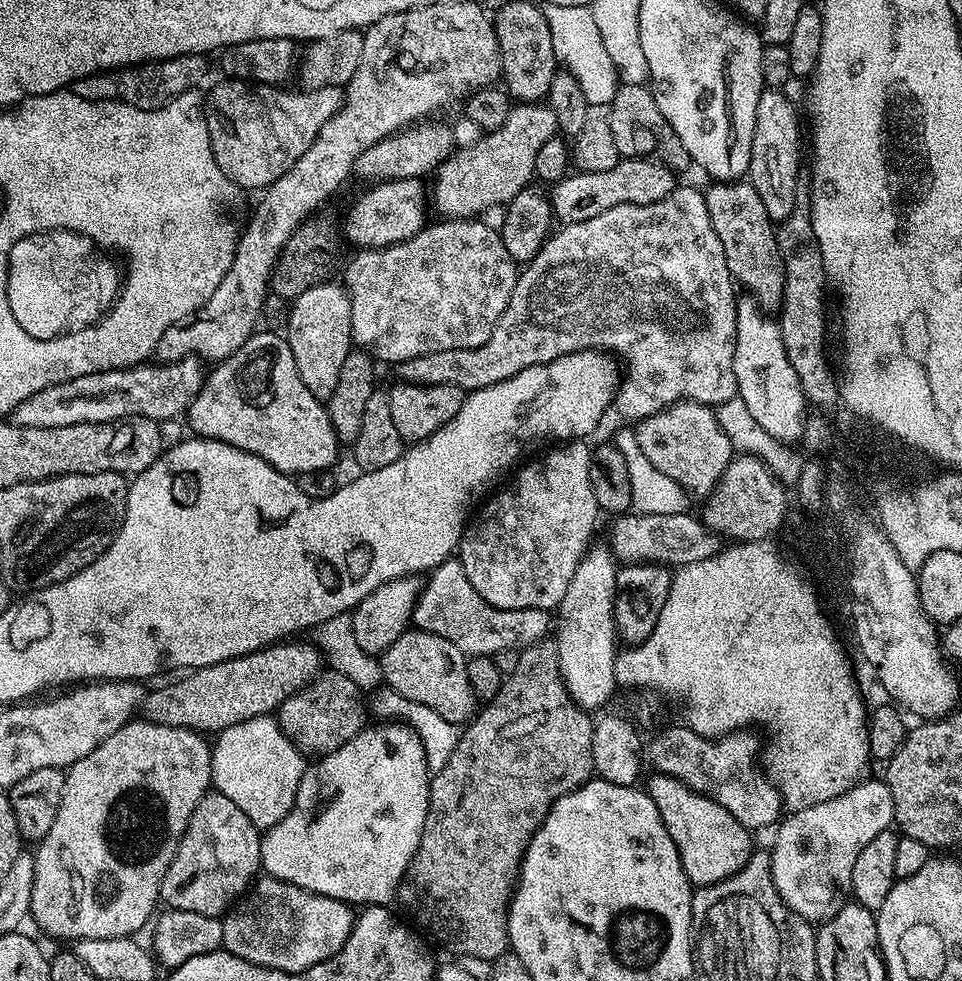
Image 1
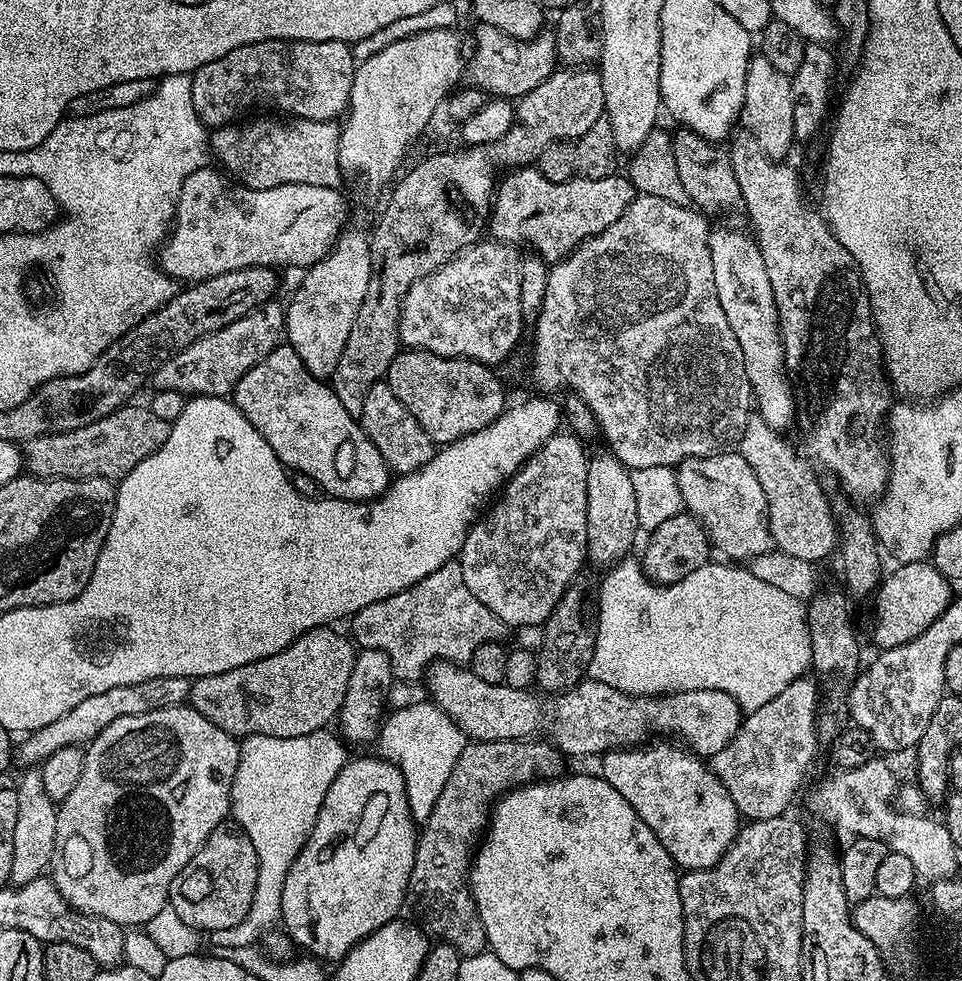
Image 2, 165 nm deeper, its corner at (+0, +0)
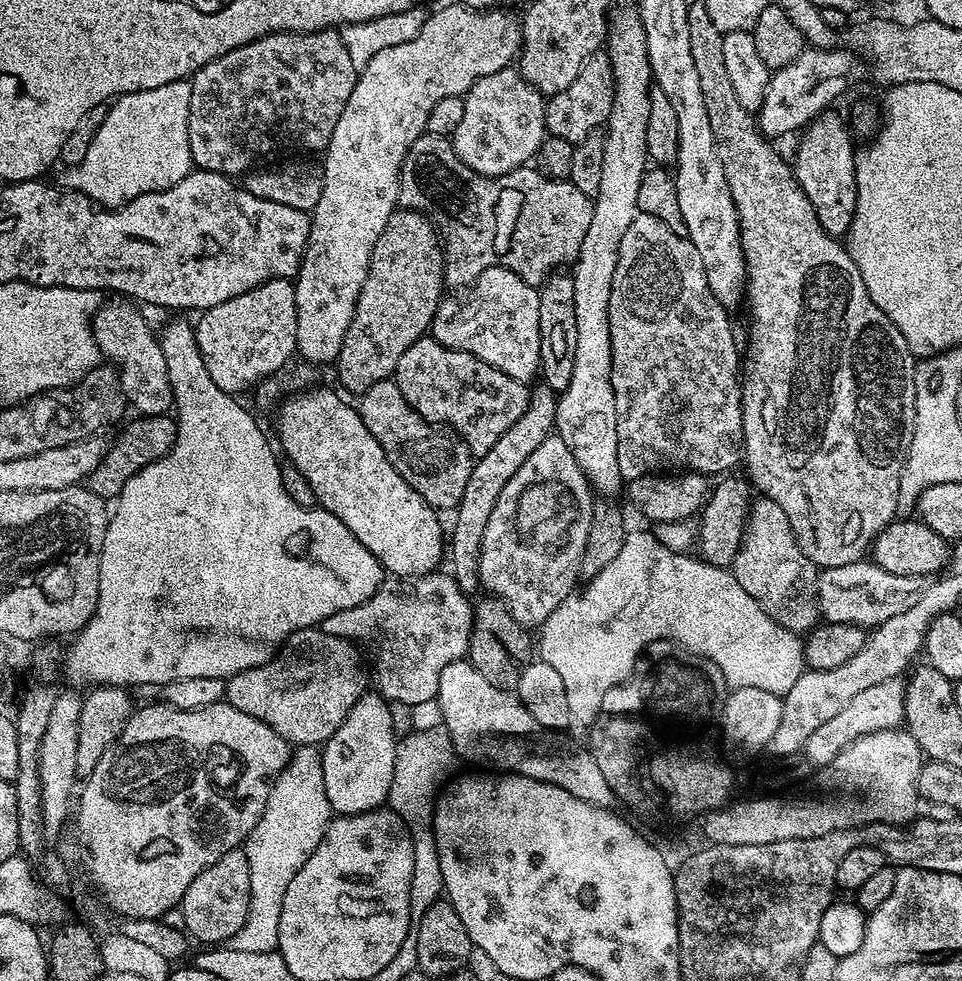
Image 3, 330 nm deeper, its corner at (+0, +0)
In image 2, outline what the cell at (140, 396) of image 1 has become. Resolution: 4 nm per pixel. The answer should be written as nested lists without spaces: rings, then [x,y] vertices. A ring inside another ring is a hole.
[[[269,302],[263,308],[249,312],[247,316],[230,322],[222,330],[195,340],[186,350],[174,354],[156,371],[154,384],[159,391],[180,392],[185,398],[193,396],[222,396],[235,393],[236,384],[266,354],[270,354],[281,343],[285,331],[286,308],[283,303]]]

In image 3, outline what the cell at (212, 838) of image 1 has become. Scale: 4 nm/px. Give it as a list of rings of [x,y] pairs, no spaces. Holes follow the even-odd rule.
[[[243,847],[230,850],[214,862],[214,866],[206,866],[194,882],[190,882],[190,890],[186,890],[184,899],[178,907],[185,915],[184,932],[193,941],[201,940],[204,946],[220,946],[228,941],[246,922],[248,903],[250,902],[250,862],[246,862]]]

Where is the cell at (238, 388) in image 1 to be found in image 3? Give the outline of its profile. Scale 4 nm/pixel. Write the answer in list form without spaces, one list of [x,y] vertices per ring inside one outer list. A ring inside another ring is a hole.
[[[316,387],[292,394],[296,396],[290,397],[276,416],[276,432],[288,455],[285,456],[287,463],[302,470],[302,478],[310,482],[317,505],[334,514],[334,518],[338,518],[338,522],[342,522],[342,526],[346,526],[346,530],[350,530],[350,534],[354,534],[354,538],[358,538],[358,542],[378,558],[385,573],[403,578],[437,571],[441,567],[440,555],[443,557],[446,552],[446,532],[440,529],[437,509],[431,508],[426,498],[422,498],[422,494],[418,494],[418,490],[414,490],[414,486],[410,486],[406,478],[390,466],[390,458],[386,458],[382,446],[378,446],[374,434],[366,430],[359,411],[353,405],[351,408],[339,391]]]

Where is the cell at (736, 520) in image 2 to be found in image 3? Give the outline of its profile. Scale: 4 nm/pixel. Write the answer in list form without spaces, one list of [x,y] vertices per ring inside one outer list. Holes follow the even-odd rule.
[[[761,495],[756,499],[748,509],[748,523],[744,525],[744,537],[732,563],[731,574],[738,586],[742,586],[774,622],[791,632],[807,634],[821,619],[817,566],[802,554],[802,546],[798,546],[794,538],[786,510],[769,496]]]

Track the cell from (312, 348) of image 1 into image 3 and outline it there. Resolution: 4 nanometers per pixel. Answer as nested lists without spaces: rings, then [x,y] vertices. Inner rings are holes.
[[[452,2],[445,8],[440,8],[437,12],[433,11],[426,18],[425,25],[408,42],[401,45],[390,46],[389,49],[380,50],[370,58],[370,62],[364,68],[359,69],[356,85],[350,94],[350,102],[346,102],[346,110],[342,110],[342,118],[338,118],[338,126],[334,126],[334,134],[330,138],[328,147],[322,153],[322,198],[318,198],[318,206],[310,215],[312,225],[310,234],[306,242],[304,257],[300,263],[300,271],[294,277],[296,285],[296,309],[298,310],[298,334],[296,335],[296,350],[301,361],[309,365],[316,364],[335,365],[338,354],[342,350],[342,338],[346,338],[346,330],[354,318],[354,310],[358,302],[358,294],[366,282],[366,274],[370,266],[370,254],[374,250],[374,242],[378,242],[378,237],[382,235],[382,230],[386,230],[386,222],[392,217],[392,213],[397,211],[400,195],[398,186],[400,185],[400,167],[404,161],[404,156],[410,150],[410,146],[418,137],[423,136],[426,131],[426,118],[430,118],[430,110],[434,110],[434,105],[442,102],[442,98],[451,96],[464,96],[474,86],[478,78],[486,78],[486,74],[494,74],[498,70],[509,67],[517,59],[520,43],[524,40],[524,30],[522,20],[519,15],[515,16],[512,10],[493,10],[490,12],[474,12],[471,8],[463,8],[459,2]]]

